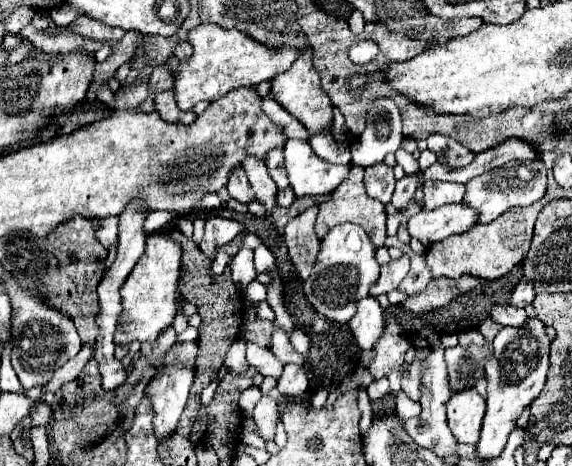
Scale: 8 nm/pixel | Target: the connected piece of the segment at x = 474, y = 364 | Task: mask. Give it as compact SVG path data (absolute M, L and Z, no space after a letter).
M486 344L482 348L470 348L470 350L462 350L460 346L446 348L444 356L446 356L446 364L448 364L450 388L460 392L464 388L474 386L478 382L478 378L484 374L482 360L486 356L490 356L490 344Z

